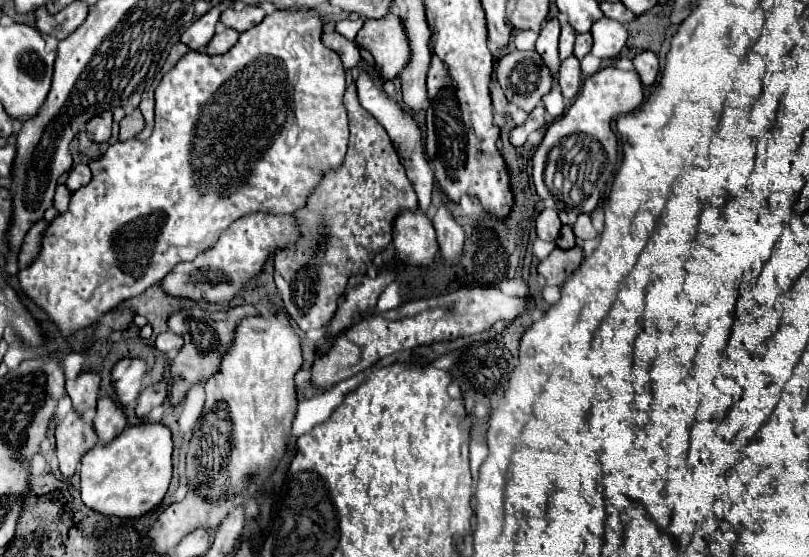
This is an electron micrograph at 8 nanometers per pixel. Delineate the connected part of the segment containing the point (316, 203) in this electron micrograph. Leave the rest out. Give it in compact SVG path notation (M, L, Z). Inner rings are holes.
M350 83L350 85L346 87L344 105L346 105L348 117L350 117L350 141L348 141L348 151L346 151L344 163L342 163L338 169L326 171L326 173L322 175L322 181L320 181L320 183L314 187L314 191L308 195L306 205L294 213L294 217L296 217L296 221L298 221L298 229L300 229L300 239L298 239L296 243L286 245L284 249L276 249L276 253L274 253L274 281L276 281L276 289L278 289L278 293L280 293L282 301L284 301L284 309L288 311L288 315L296 321L296 325L298 325L300 331L304 331L304 333L306 333L308 329L320 329L320 327L328 325L328 321L334 317L334 313L336 313L336 309L338 309L338 297L344 293L344 289L346 289L346 285L348 285L348 279L350 279L352 275L356 275L356 273L366 273L366 261L372 261L372 259L392 241L392 223L394 223L398 211L400 211L400 209L416 209L416 207L418 207L414 187L412 187L412 183L408 181L408 177L406 177L406 173L404 173L404 167L400 165L400 159L398 159L398 155L396 155L396 149L394 149L390 137L384 133L384 127L360 105L358 95L356 95L356 85L354 85L354 83Z

